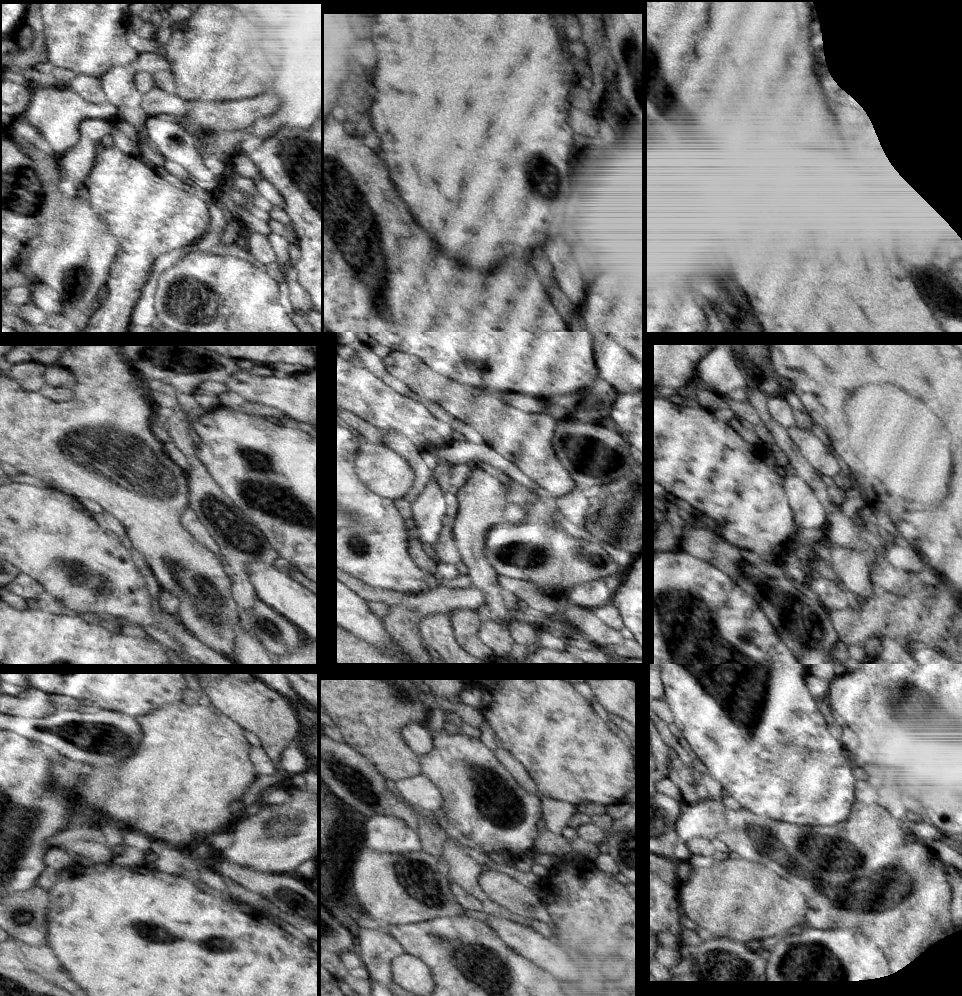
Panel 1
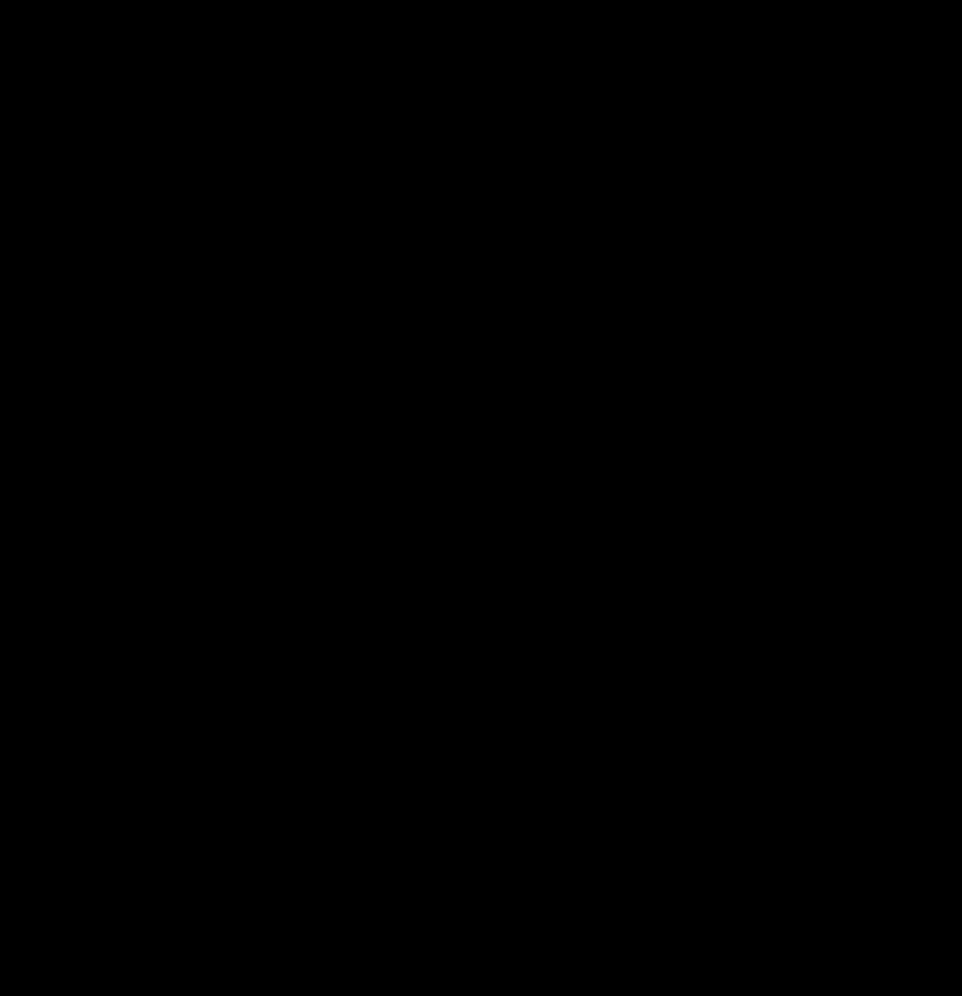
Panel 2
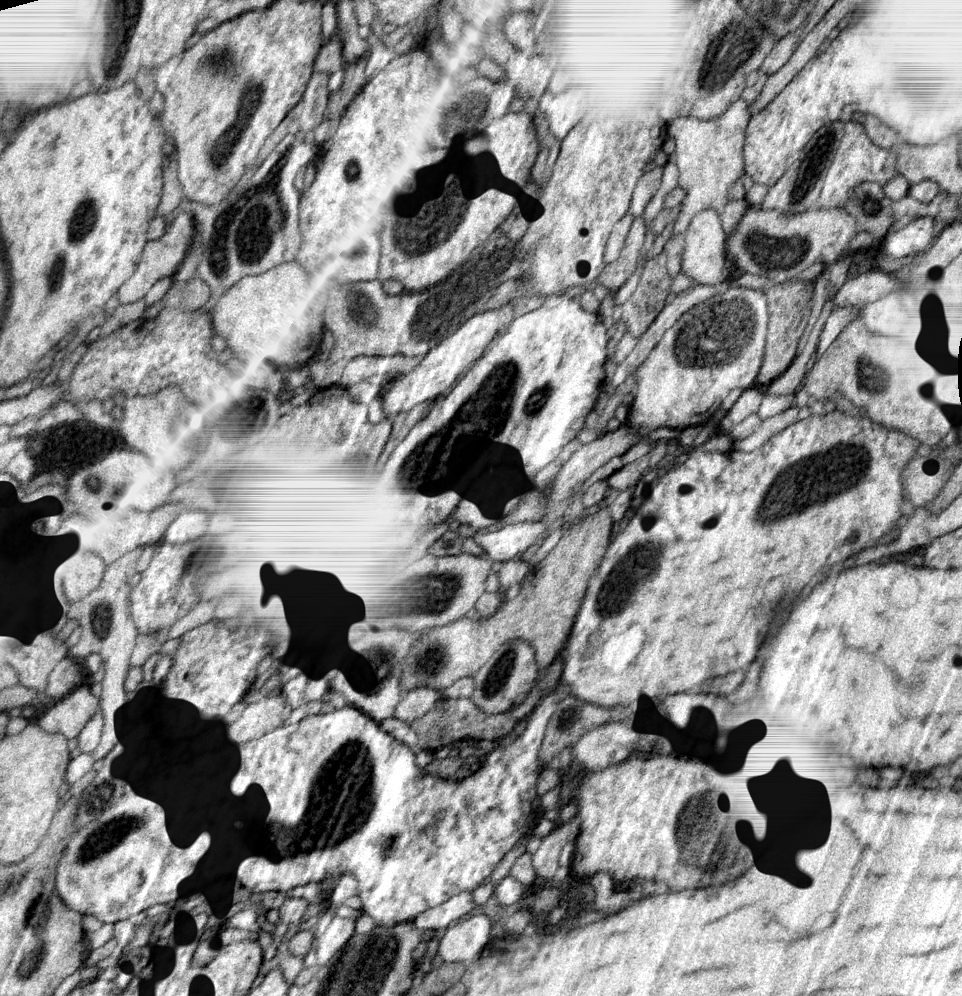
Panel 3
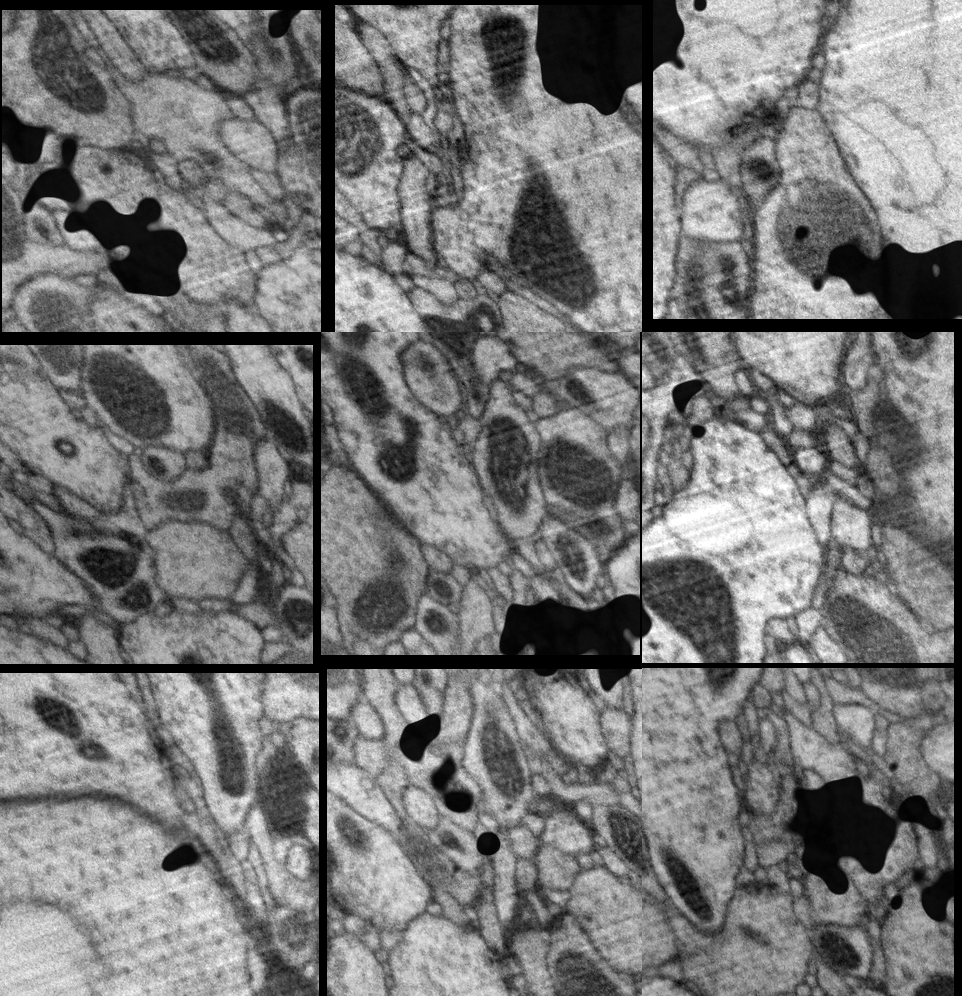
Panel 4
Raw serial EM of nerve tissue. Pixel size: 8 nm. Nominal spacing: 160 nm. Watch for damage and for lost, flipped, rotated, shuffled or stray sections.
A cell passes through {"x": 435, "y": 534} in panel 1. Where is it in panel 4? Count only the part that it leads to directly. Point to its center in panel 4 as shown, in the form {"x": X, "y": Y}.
{"x": 492, "y": 355}

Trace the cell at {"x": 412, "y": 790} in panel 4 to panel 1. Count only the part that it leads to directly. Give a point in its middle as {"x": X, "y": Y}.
{"x": 504, "y": 889}

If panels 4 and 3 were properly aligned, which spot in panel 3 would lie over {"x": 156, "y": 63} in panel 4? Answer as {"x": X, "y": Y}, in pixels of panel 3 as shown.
{"x": 755, "y": 143}

